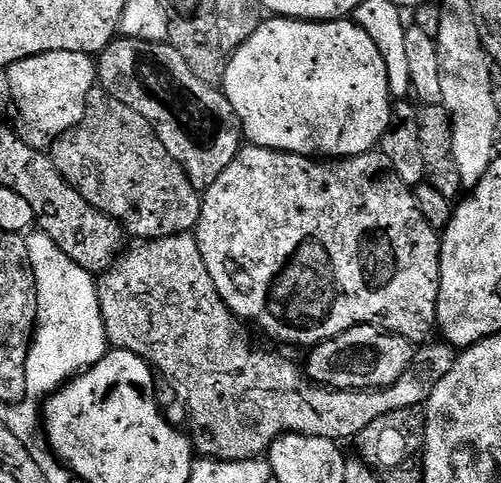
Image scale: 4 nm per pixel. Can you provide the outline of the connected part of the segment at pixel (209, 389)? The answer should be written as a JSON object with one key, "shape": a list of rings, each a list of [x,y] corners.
{"shape":[[[194,233],[174,234],[168,238],[153,238],[131,245],[128,245],[120,253],[119,257],[112,262],[111,266],[103,271],[102,274],[98,275],[97,278],[99,307],[101,308],[101,316],[105,324],[107,341],[116,350],[128,350],[137,355],[138,358],[145,359],[152,371],[162,381],[164,378],[171,385],[171,390],[175,393],[176,400],[181,405],[187,406],[187,414],[191,417],[189,437],[194,453],[204,458],[220,458],[223,462],[240,462],[241,460],[249,460],[250,458],[263,458],[270,451],[272,444],[282,434],[317,436],[318,438],[328,438],[331,442],[338,442],[340,444],[346,443],[346,438],[351,438],[351,440],[358,439],[359,434],[365,432],[365,428],[369,428],[369,424],[373,424],[373,420],[378,420],[381,416],[389,416],[389,412],[397,412],[401,408],[422,407],[429,400],[429,396],[433,396],[433,388],[437,388],[437,384],[441,380],[445,380],[445,376],[449,376],[449,372],[455,363],[457,357],[456,347],[448,346],[442,340],[431,340],[416,349],[413,360],[405,372],[405,376],[401,376],[401,380],[397,380],[397,384],[386,386],[380,390],[329,390],[325,386],[317,386],[307,377],[306,373],[300,367],[298,370],[289,359],[282,358],[281,355],[274,354],[271,350],[262,350],[261,347],[254,346],[247,339],[246,332],[239,327],[242,326],[240,319],[236,318],[230,308],[223,303],[221,296],[217,292],[217,288],[213,284],[213,276],[209,276],[209,268],[205,268],[205,260],[201,256],[199,241],[195,239]]]}

